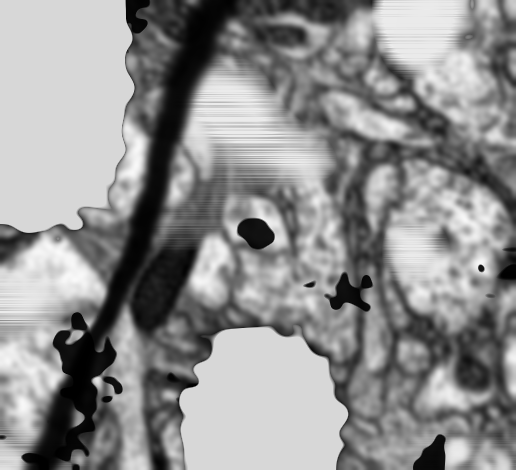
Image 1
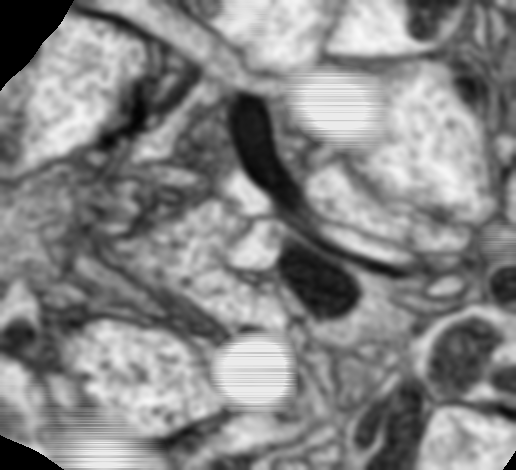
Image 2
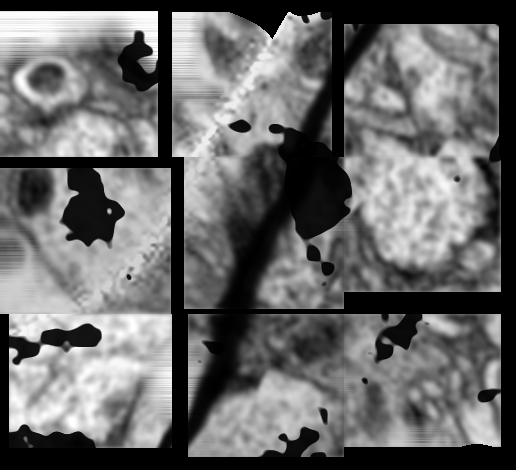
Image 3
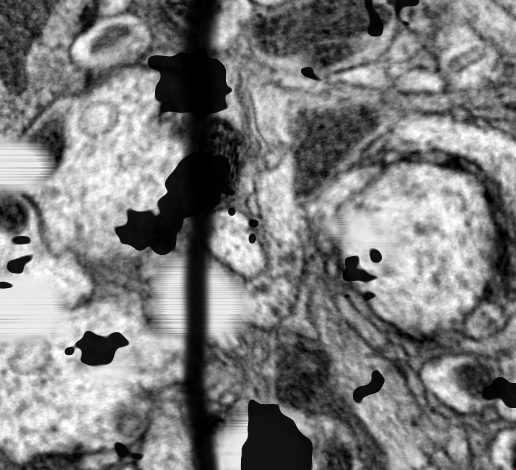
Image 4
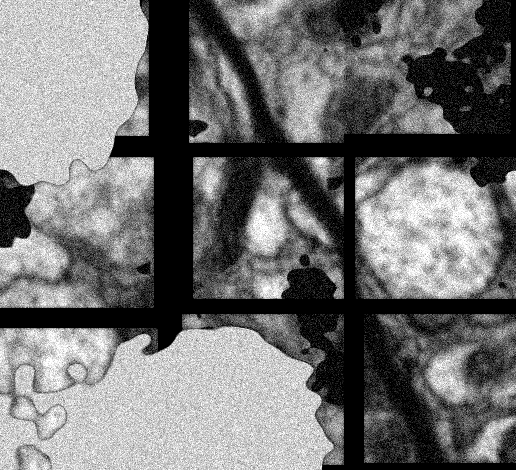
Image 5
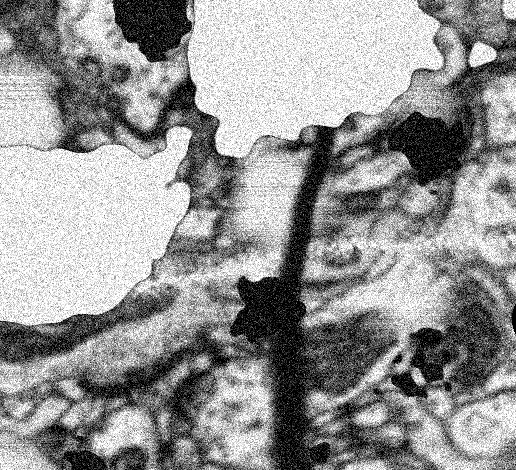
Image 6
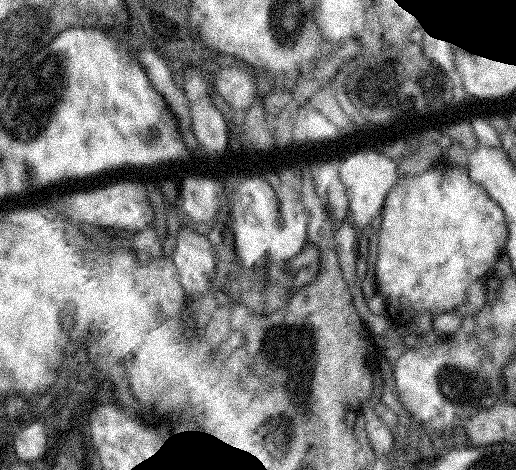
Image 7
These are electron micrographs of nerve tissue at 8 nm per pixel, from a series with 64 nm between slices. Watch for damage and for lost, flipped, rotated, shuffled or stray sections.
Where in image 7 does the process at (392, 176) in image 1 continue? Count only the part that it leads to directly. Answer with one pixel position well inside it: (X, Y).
(365, 177)

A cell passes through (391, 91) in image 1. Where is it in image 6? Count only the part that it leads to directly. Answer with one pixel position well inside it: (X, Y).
(369, 417)

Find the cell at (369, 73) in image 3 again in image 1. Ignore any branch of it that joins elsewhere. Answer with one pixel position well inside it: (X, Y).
(355, 64)

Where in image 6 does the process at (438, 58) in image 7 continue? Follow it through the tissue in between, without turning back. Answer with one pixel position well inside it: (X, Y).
(512, 376)

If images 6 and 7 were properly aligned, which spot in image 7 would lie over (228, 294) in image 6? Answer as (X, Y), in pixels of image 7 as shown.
(313, 271)

